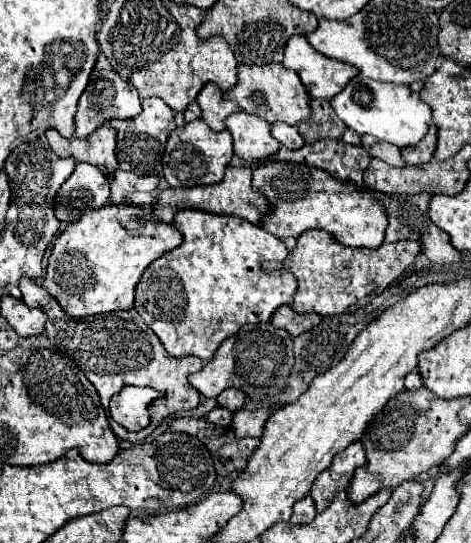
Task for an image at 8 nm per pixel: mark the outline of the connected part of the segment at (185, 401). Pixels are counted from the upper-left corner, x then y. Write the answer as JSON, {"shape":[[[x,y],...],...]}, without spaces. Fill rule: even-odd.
{"shape":[[[21,279],[19,281],[19,291],[23,295],[23,301],[29,307],[39,307],[47,313],[47,323],[45,323],[45,335],[55,341],[55,345],[69,355],[77,367],[87,375],[87,379],[95,385],[101,403],[109,415],[109,401],[115,393],[123,389],[123,385],[147,385],[163,393],[161,399],[157,399],[149,411],[151,411],[151,421],[145,429],[141,431],[127,431],[123,425],[117,425],[117,421],[109,415],[109,425],[113,433],[123,439],[123,441],[141,441],[145,439],[165,415],[173,415],[179,411],[195,409],[199,405],[199,391],[189,385],[187,377],[203,367],[203,361],[195,355],[185,355],[185,357],[173,357],[163,349],[163,343],[159,337],[153,333],[153,329],[139,317],[135,309],[127,311],[115,311],[115,313],[103,313],[103,315],[91,315],[91,317],[81,317],[73,319],[67,317],[59,303],[45,293],[43,287],[39,287],[31,279]]]}

